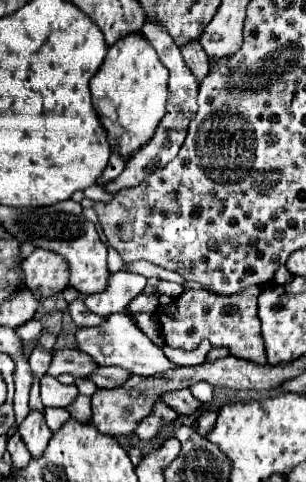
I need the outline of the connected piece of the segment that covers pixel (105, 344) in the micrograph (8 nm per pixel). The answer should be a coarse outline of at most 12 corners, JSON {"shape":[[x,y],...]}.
{"shape":[[130,314],[78,330],[100,366],[152,378],[178,368]]}

